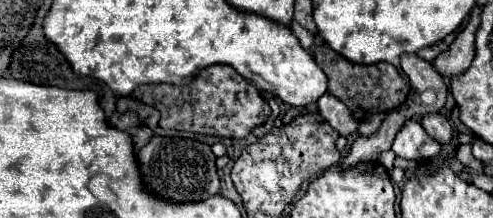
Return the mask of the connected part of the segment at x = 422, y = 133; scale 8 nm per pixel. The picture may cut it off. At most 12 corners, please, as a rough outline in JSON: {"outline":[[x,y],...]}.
{"outline":[[409,119],[391,149],[401,159],[438,157],[441,145]]}

